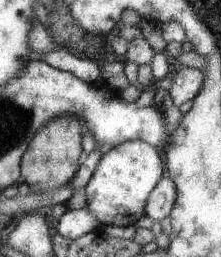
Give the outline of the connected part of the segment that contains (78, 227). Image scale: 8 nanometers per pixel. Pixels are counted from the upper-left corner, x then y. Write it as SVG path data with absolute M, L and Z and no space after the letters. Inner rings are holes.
M86 207L66 209L56 221L57 233L71 240L96 231L98 227L102 227L102 225Z

